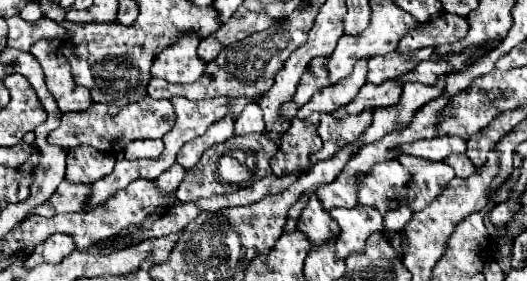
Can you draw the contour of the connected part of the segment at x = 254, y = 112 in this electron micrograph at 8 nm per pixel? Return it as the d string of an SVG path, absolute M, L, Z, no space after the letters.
M250 102L242 114L236 118L236 130L234 134L250 134L250 132L262 132L264 130L264 118L262 118L262 108L258 102Z

